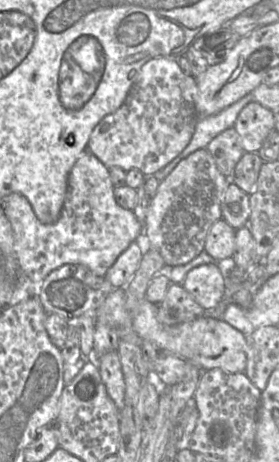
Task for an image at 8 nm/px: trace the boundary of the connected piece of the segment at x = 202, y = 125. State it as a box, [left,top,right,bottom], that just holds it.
[153,93,253,182]

